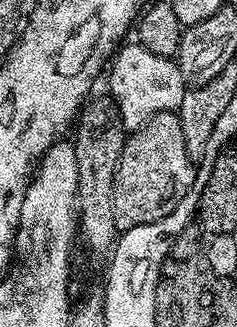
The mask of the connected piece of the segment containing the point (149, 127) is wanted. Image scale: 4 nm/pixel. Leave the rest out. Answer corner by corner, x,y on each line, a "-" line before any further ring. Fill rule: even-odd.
162,112
145,126
134,129
123,141
123,153
113,178
113,218
120,233
133,230
133,226
145,226
165,218
175,209
176,202
184,196
195,181
196,165
185,150
185,134
181,134
181,122
175,112

